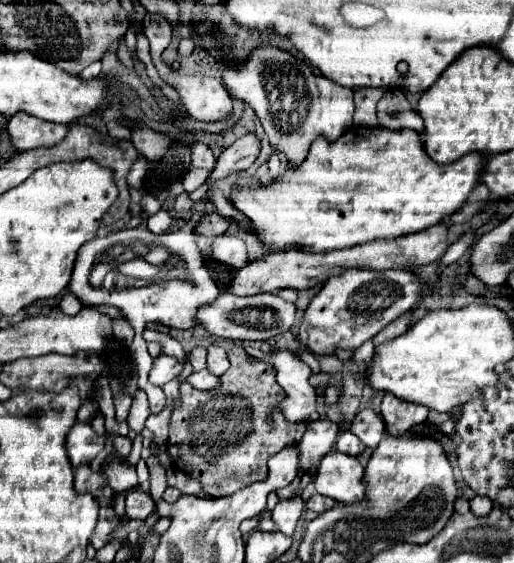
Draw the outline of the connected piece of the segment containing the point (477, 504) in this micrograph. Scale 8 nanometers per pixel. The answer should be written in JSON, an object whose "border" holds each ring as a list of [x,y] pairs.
{"border":[[[485,496],[471,498],[471,512],[475,516],[485,516],[485,514],[489,514],[491,508],[493,508],[493,502],[489,498],[485,498]]]}

